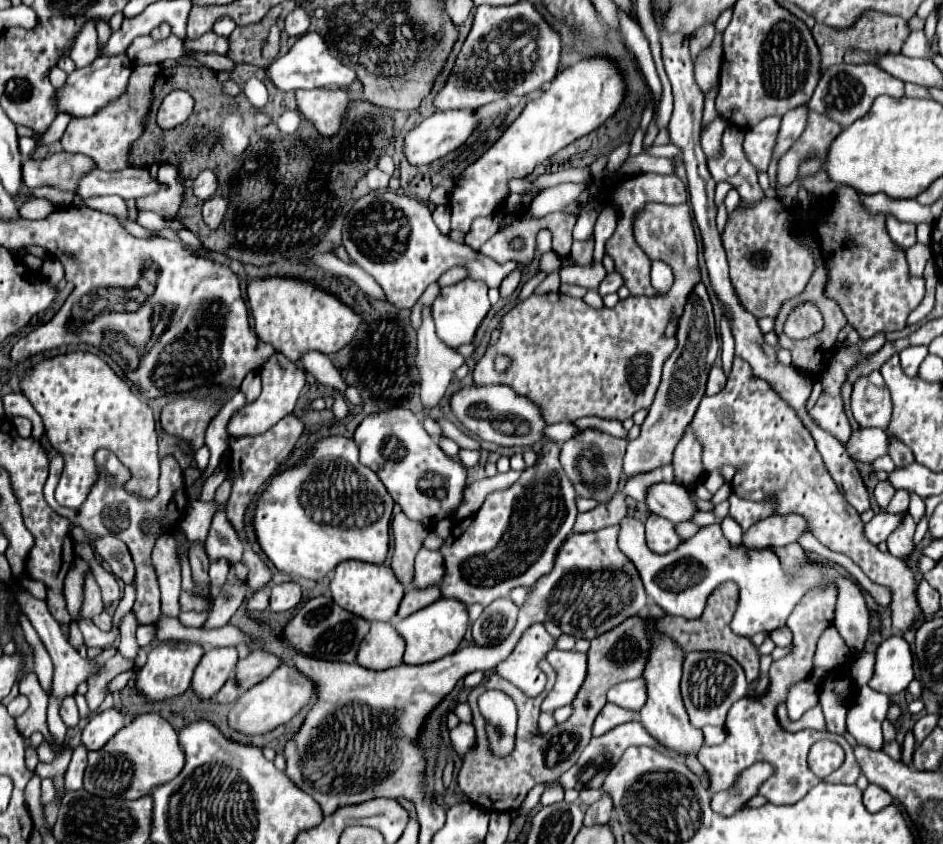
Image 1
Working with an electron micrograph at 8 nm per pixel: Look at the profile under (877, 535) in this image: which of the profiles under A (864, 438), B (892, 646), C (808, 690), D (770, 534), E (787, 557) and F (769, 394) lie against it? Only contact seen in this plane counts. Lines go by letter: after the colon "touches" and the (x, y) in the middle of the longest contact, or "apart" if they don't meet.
A: apart
B: apart
C: apart
D: apart
E: apart
F: touches (866, 536)

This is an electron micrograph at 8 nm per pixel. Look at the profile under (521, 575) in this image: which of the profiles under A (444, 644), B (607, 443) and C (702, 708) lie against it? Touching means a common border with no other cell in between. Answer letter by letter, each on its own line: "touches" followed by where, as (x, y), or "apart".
A: touches (455, 599)
B: touches (565, 472)
C: apart

